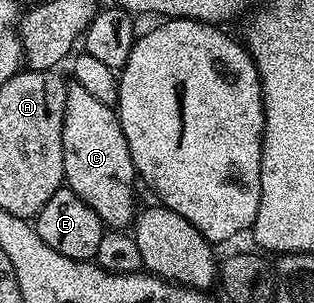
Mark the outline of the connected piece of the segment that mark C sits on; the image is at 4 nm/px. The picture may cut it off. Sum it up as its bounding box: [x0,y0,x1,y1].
[62,83,136,230]

